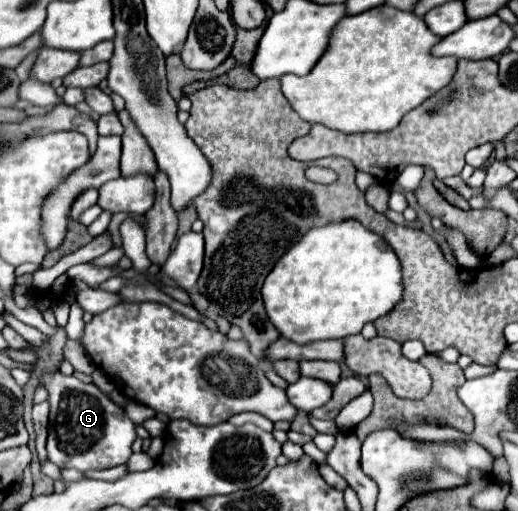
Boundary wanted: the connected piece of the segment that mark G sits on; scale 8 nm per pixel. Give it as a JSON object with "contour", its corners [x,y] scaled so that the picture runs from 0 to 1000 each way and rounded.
{"contour":[[[118,728],[87,732],[83,755],[95,767],[95,791],[98,791],[95,857],[91,857],[91,892],[98,904],[106,904],[114,916],[145,916],[153,924],[164,924],[176,916],[191,920],[191,916],[234,912],[249,900],[253,869],[264,857],[264,849],[261,849],[261,830],[253,826],[253,818],[241,810],[237,798],[218,791],[214,779],[203,775],[183,751],[160,751],[145,736],[122,736]]]}

